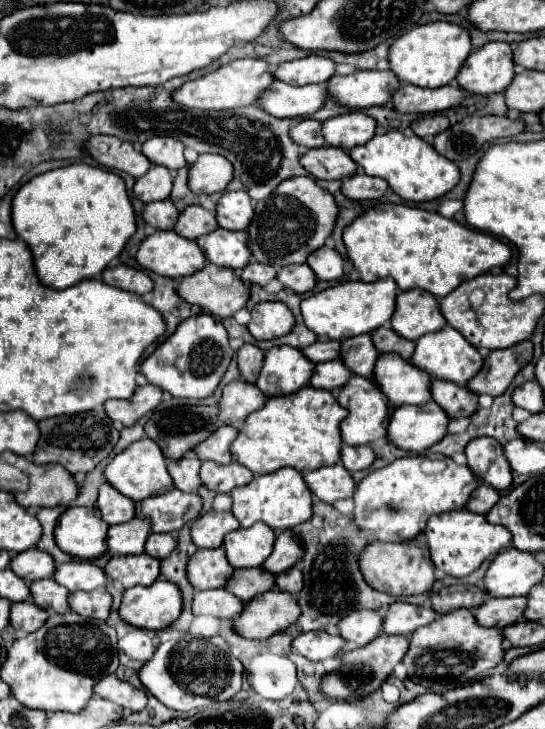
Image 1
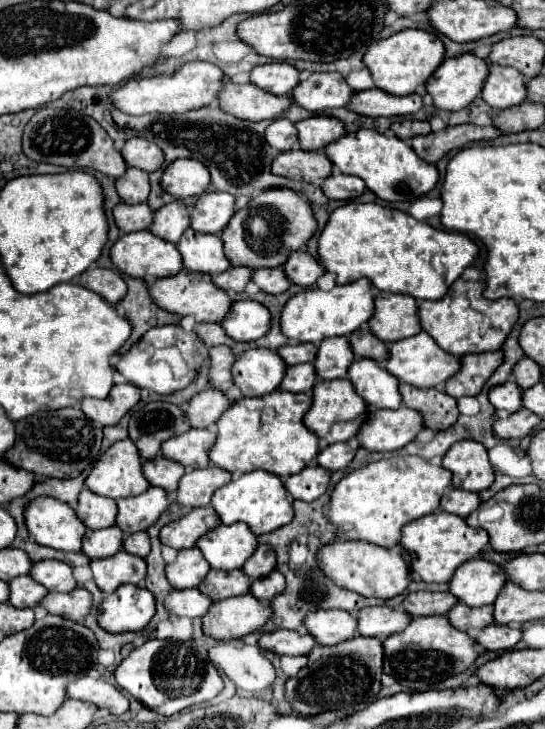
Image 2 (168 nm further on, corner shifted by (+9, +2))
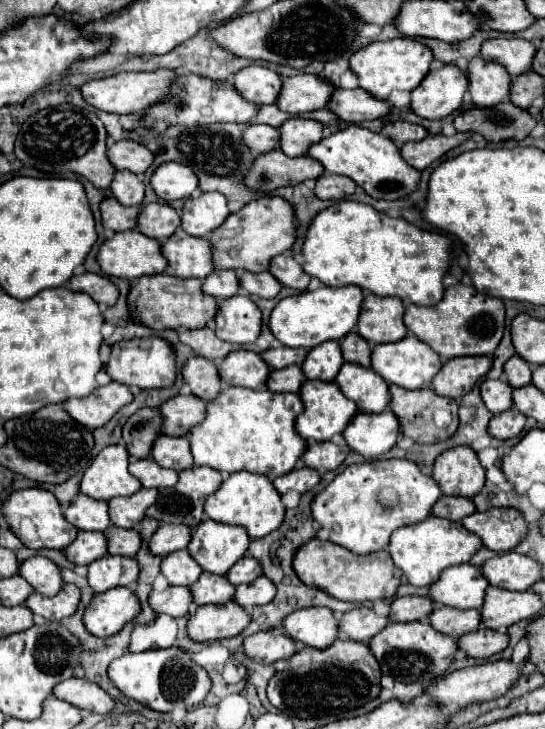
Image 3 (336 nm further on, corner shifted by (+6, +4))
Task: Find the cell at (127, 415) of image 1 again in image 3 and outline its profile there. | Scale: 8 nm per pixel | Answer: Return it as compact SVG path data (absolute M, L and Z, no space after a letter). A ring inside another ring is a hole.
M110 382L106 386L96 388L86 398L68 398L64 402L64 410L76 418L78 424L86 428L100 428L104 426L122 406L132 402L132 392L128 386Z

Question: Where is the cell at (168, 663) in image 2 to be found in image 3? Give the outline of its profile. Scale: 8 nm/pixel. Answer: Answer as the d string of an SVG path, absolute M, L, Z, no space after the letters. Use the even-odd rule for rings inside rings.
M180 648L124 654L108 666L108 676L122 694L158 712L172 712L172 708L192 708L200 704L210 690L210 678L206 670L196 666L192 656Z

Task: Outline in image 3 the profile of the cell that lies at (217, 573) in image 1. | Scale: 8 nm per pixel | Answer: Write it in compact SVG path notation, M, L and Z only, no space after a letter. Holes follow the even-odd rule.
M176 550L168 554L162 560L160 570L166 576L168 584L172 586L192 586L202 574L202 568L194 562L194 558L186 550Z

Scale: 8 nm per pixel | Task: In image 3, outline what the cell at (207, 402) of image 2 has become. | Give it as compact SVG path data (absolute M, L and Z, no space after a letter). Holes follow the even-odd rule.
M174 396L160 406L160 414L164 424L160 426L160 434L164 436L184 436L196 424L200 424L206 416L206 404L196 396Z

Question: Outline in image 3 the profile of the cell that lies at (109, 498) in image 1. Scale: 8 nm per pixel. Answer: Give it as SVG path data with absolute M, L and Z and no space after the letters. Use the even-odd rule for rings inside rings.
M78 494L76 500L64 510L64 518L78 530L104 532L110 526L108 504L84 494Z

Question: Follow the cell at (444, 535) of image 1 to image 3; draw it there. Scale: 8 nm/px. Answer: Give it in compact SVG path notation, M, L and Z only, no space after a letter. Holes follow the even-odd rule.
M428 516L426 520L404 526L396 530L390 538L388 552L396 564L396 568L402 570L402 584L412 584L412 586L430 586L444 568L456 566L456 564L466 564L482 546L480 538L472 532L468 532L460 522Z

